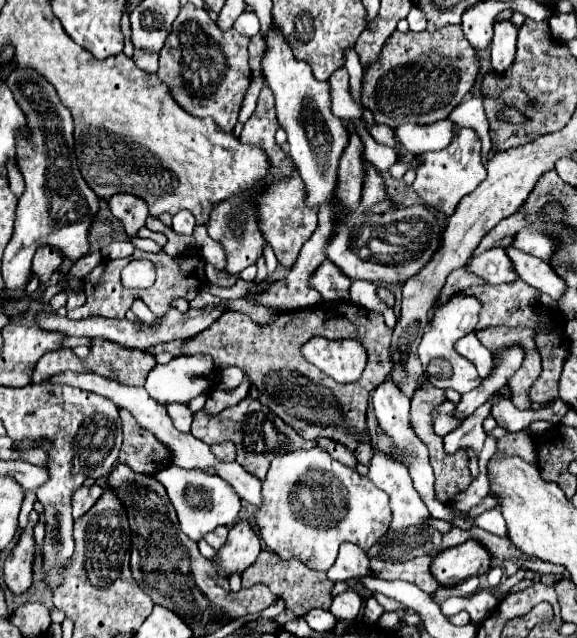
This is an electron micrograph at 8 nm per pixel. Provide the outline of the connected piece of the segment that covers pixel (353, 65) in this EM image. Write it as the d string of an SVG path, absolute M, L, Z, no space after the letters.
M348 49L345 51L346 60L344 62L344 66L346 66L346 70L348 70L348 74L350 74L350 84L352 84L352 96L354 96L354 100L358 100L360 102L360 76L362 76L362 64L360 64L360 60L358 60L358 54L355 50Z

